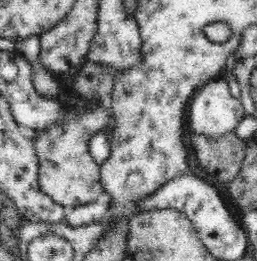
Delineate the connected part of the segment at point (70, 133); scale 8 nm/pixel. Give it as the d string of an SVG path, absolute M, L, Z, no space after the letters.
M107 103L98 105L96 108L94 108L94 114L88 114L86 113L79 113L76 110L65 110L64 116L62 116L62 120L60 122L56 122L56 124L52 124L50 128L46 128L46 130L42 130L42 132L36 132L36 136L33 138L34 146L36 155L38 155L39 160L39 170L38 170L38 180L39 180L39 186L42 192L46 194L48 197L52 198L56 204L62 205L65 209L69 210L73 207L77 207L78 205L85 205L91 202L96 201L96 198L100 195L101 192L103 192L103 187L101 183L101 165L99 165L95 160L94 157L90 154L89 151L89 144L87 142L89 141L90 135L97 133L98 131L102 131L103 128L108 127L110 124L110 109L107 105Z

